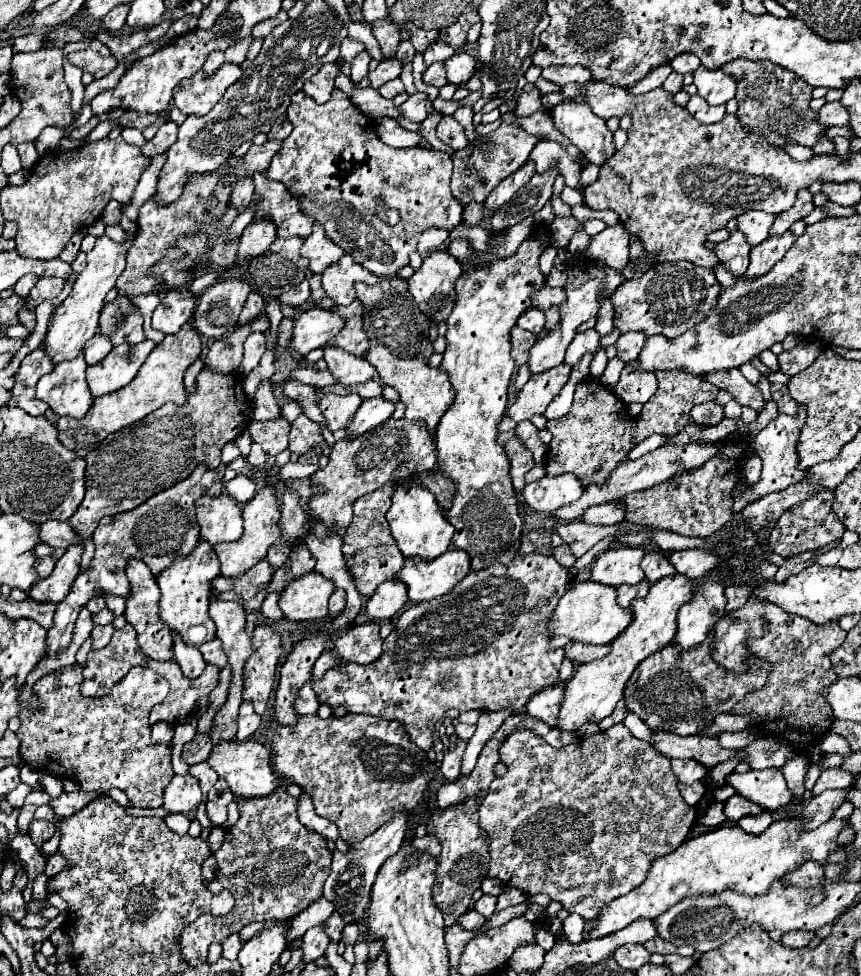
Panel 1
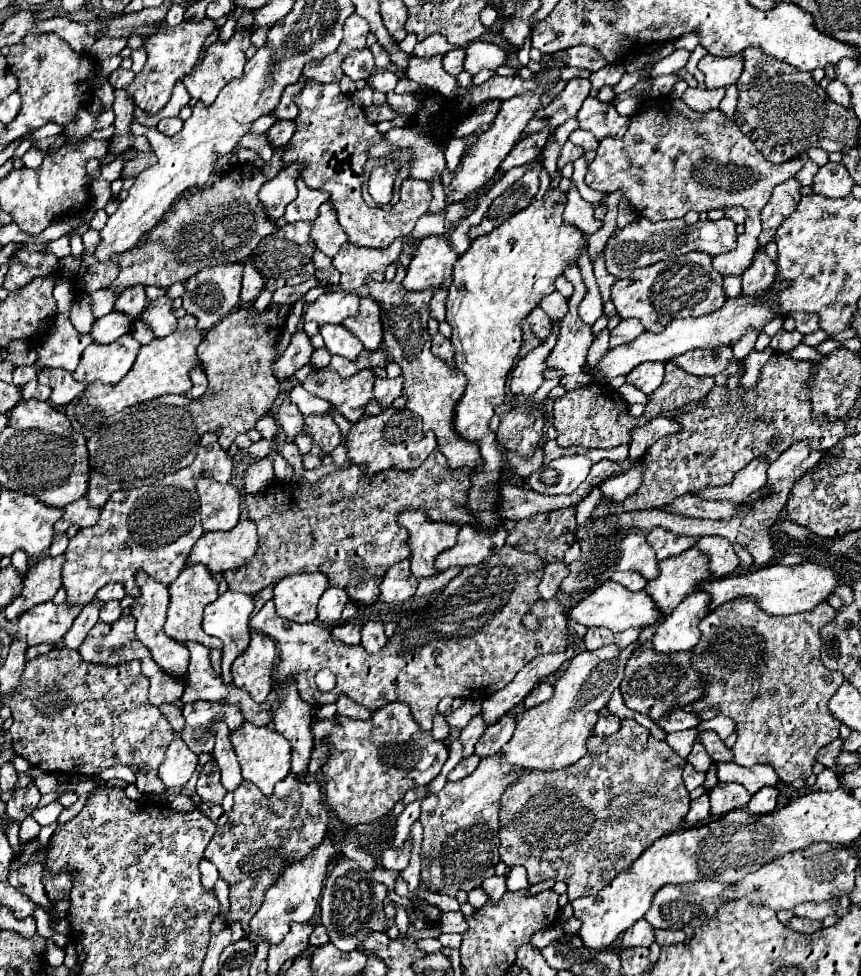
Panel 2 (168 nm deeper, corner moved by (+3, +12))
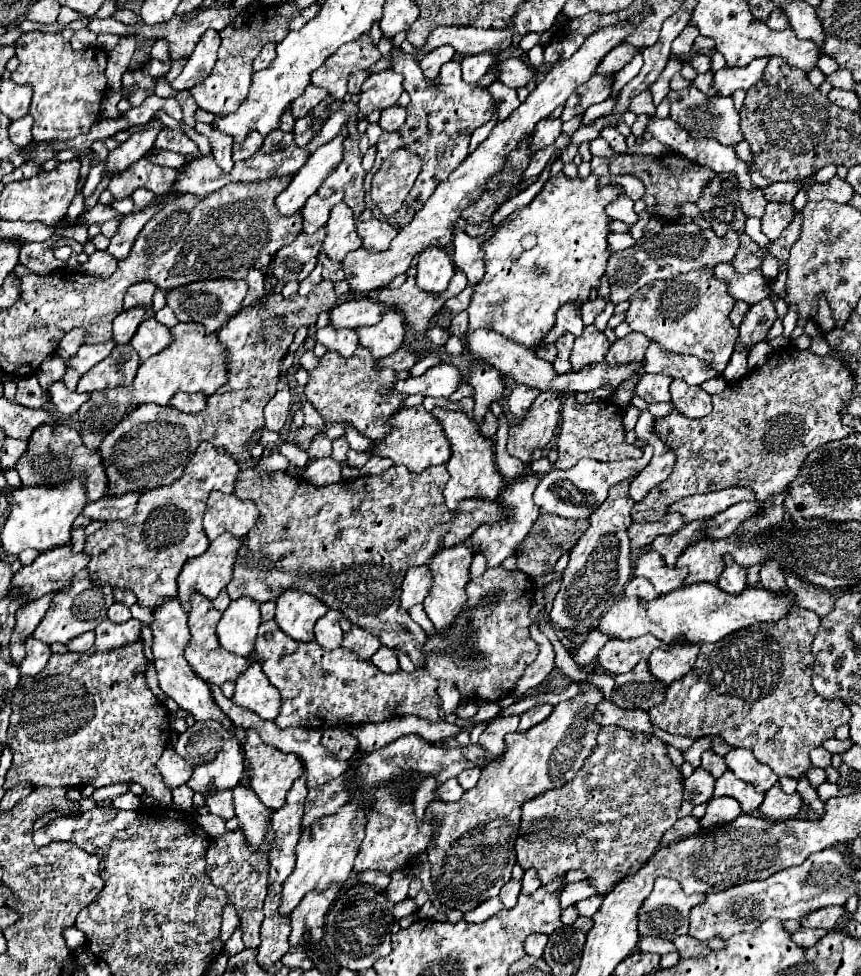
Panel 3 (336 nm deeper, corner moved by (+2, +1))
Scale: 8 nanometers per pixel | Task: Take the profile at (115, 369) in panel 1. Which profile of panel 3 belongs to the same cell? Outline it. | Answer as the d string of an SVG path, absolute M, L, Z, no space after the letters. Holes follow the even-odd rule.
M130 344L116 346L114 352L106 360L92 366L80 378L76 390L90 394L94 390L128 386L134 380L138 366L140 366L140 358L134 352L134 348L130 348Z

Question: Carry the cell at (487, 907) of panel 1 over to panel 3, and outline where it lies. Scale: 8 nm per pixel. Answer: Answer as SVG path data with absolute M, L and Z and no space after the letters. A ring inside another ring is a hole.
M510 880L510 882L506 882L506 884L502 886L498 898L500 898L500 902L504 904L504 908L512 908L512 906L516 904L518 894L520 894L520 882Z

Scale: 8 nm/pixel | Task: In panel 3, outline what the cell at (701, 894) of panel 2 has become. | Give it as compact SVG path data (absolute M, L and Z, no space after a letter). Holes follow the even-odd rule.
M660 876L652 894L642 904L638 916L638 934L662 936L666 940L688 934L690 908L702 904L702 900L706 900L704 894L688 896L676 880Z

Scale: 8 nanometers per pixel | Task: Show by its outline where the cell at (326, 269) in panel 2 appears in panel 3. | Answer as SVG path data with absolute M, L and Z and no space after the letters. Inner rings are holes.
M322 252L318 256L318 262L322 264L322 278L324 280L330 280L330 282L344 280L344 270L342 270L342 264L340 262L332 262L330 258L322 256Z

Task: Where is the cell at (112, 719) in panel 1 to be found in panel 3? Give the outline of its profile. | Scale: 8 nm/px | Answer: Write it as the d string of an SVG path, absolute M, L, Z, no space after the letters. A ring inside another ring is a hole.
M134 642L112 652L52 654L38 676L20 678L12 698L8 728L8 746L14 752L14 760L6 774L4 788L14 788L22 782L70 788L102 788L116 782L138 782L144 788L144 794L154 798L158 806L172 806L170 788L164 786L156 768L156 762L170 742L170 716L166 706L146 686L144 666L144 648L140 642Z

